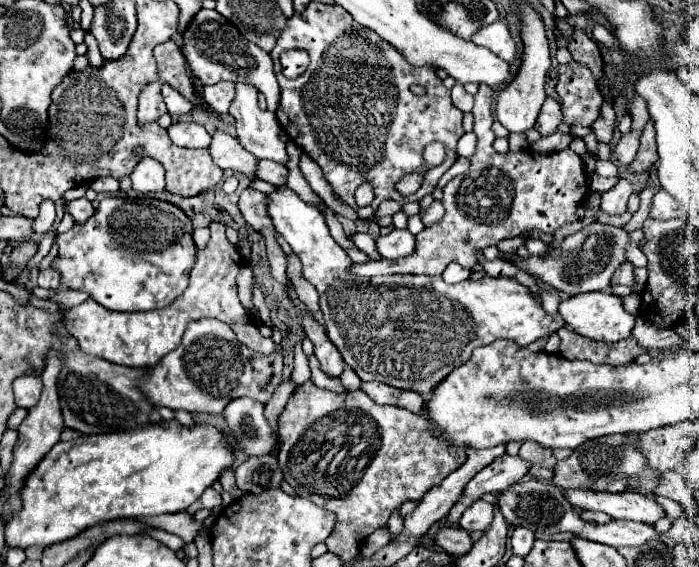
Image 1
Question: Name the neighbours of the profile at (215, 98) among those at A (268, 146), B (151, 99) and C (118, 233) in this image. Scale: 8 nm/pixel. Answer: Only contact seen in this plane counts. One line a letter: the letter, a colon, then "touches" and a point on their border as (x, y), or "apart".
A: touches (233, 99)
B: apart
C: apart

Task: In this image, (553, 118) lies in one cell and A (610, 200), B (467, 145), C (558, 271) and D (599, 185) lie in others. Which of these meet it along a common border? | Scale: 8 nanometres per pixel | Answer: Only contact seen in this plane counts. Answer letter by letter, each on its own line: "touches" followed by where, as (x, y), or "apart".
A: apart
B: apart
C: apart
D: apart

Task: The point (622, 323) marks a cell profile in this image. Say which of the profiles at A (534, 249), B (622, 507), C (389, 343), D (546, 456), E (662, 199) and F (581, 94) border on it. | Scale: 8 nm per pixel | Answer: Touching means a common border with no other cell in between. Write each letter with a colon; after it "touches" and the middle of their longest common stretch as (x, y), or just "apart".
A: apart
B: apart
C: touches (563, 318)
D: apart
E: apart
F: apart

